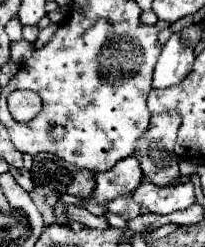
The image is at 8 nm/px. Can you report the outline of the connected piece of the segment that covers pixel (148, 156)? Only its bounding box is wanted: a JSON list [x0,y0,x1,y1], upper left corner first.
[135,111,181,187]

